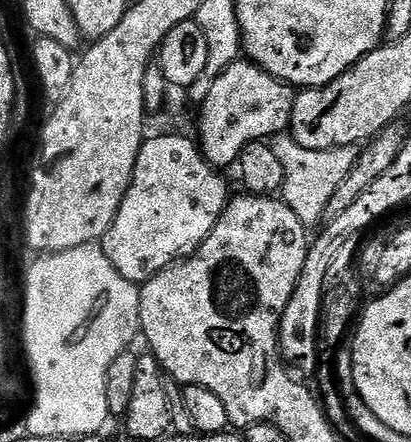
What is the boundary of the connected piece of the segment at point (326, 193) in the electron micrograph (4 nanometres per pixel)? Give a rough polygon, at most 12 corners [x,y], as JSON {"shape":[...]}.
{"shape":[[269,143],[283,167],[282,201],[316,227],[360,147]]}

